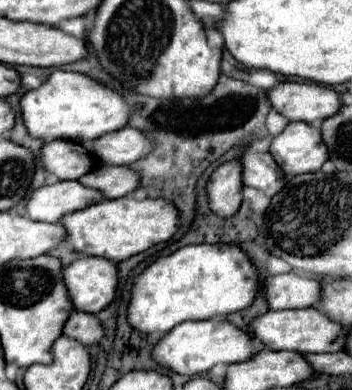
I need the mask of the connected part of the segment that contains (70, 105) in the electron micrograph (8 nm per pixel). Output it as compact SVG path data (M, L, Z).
M56 70L50 78L36 90L30 90L20 100L22 120L32 138L62 138L78 144L96 140L100 134L124 128L128 122L128 102L118 92L102 86L100 82L76 74Z

